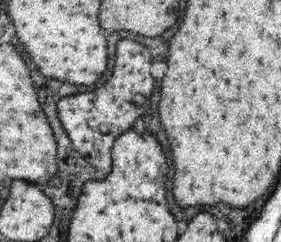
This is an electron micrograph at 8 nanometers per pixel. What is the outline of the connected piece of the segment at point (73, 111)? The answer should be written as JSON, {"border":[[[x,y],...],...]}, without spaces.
{"border":[[[122,39],[116,43],[112,75],[102,87],[58,101],[58,117],[62,121],[62,127],[68,131],[74,150],[83,155],[95,169],[106,173],[110,171],[112,145],[116,138],[132,128],[134,121],[150,105],[150,95],[154,89],[150,65],[152,57],[144,45],[132,39]]]}

